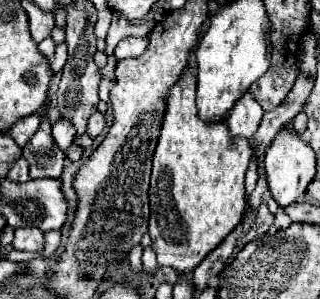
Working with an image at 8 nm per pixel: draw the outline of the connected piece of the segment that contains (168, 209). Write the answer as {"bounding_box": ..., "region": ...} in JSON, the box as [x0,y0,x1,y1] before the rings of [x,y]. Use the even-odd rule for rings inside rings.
{"bounding_box":[149,66,251,272],"region":[[[187,66],[183,76],[167,92],[167,108],[153,154],[149,188],[151,246],[157,254],[159,266],[171,266],[177,272],[191,272],[241,222],[245,212],[245,172],[251,162],[251,144],[247,138],[233,140],[223,120],[209,124],[199,118],[195,104],[195,76],[191,76],[191,70],[193,68]]]}

